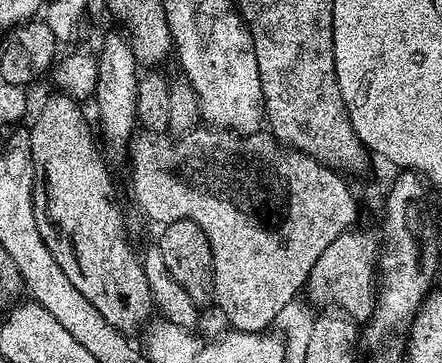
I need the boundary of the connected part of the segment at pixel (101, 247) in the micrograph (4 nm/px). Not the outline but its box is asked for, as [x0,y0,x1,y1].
[27,95,154,334]

